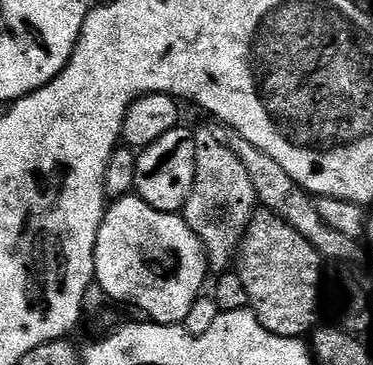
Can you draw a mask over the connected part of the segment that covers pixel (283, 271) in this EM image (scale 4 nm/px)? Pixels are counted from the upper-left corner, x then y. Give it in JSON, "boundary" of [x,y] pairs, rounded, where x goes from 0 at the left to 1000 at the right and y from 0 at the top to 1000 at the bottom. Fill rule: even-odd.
{"boundary":[[[694,573],[662,608],[635,690],[635,745],[665,803],[668,847],[735,921],[815,926],[853,893],[866,729],[855,685],[743,584]]]}

